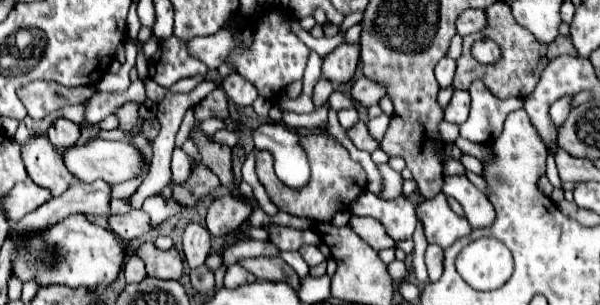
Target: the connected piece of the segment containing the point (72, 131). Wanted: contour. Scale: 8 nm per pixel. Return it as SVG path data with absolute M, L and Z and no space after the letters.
M58 118L48 128L48 138L50 138L50 142L56 144L56 148L70 148L80 138L80 126L66 118Z

